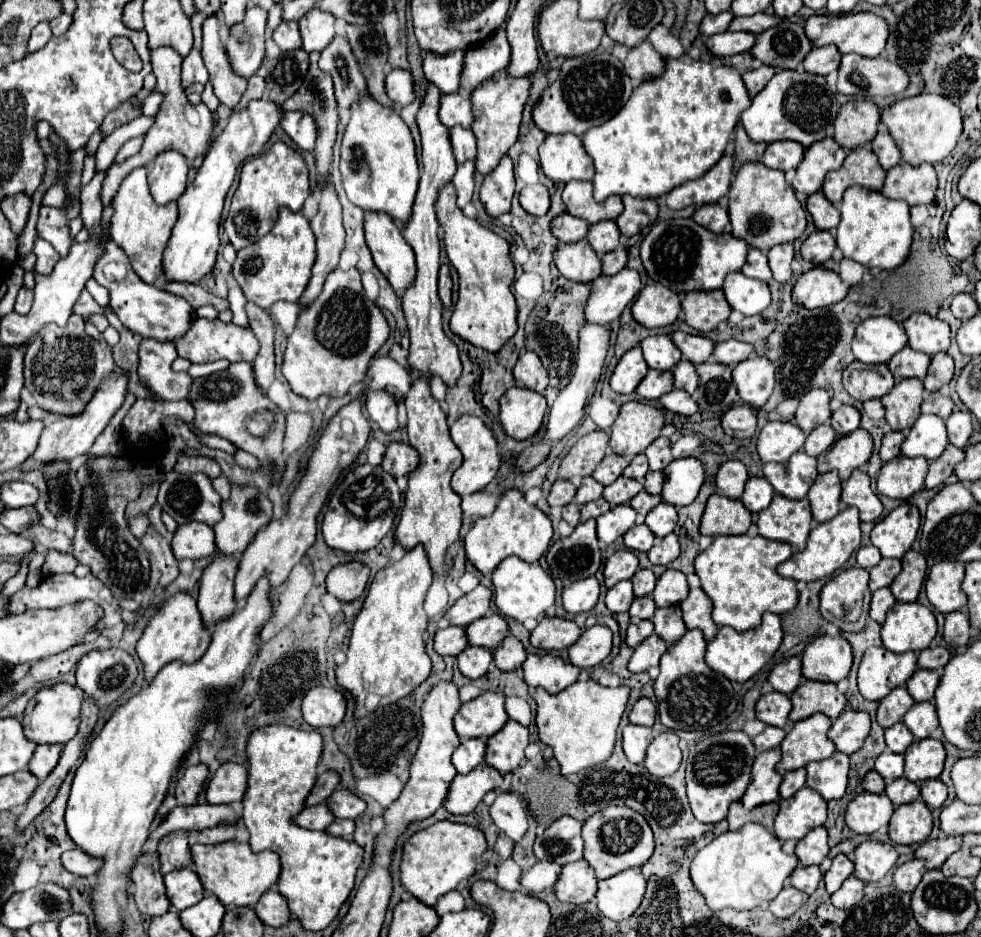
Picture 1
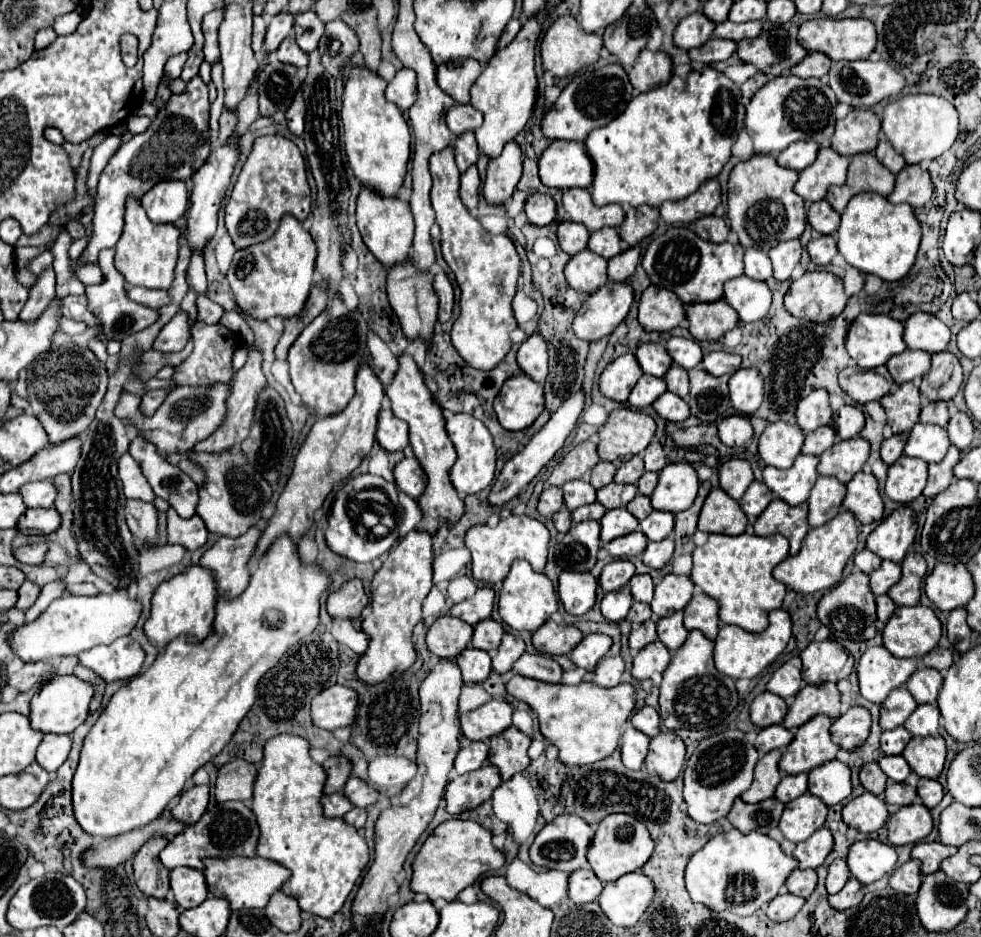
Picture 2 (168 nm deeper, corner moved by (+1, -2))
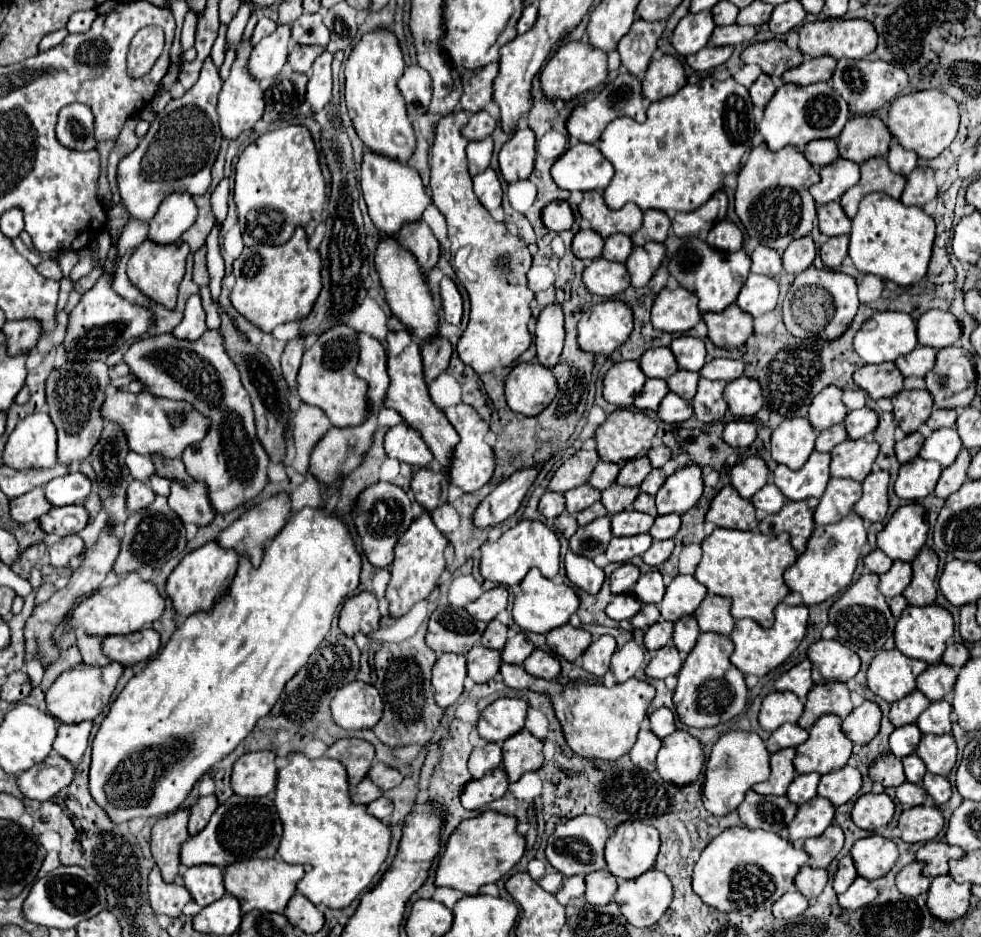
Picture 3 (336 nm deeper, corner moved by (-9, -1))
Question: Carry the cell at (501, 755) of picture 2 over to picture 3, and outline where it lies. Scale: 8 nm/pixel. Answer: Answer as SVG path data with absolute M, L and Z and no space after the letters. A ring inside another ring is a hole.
M521 729L503 743L503 767L511 783L529 771L537 771L543 765L541 749L543 741L533 737L527 729Z

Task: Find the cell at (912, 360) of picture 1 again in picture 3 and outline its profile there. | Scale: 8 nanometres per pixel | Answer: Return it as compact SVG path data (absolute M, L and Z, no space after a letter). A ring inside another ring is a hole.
M921 345L921 347L913 349L909 355L899 357L895 361L895 365L903 373L903 377L925 377L925 373L929 373L933 369L935 355L937 355L937 351L933 347Z

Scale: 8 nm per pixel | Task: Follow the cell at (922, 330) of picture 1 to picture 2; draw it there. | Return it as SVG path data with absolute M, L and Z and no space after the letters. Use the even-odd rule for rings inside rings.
M915 312L905 322L903 340L907 348L917 348L929 354L937 354L947 350L949 336L951 336L949 328L937 316L927 312Z

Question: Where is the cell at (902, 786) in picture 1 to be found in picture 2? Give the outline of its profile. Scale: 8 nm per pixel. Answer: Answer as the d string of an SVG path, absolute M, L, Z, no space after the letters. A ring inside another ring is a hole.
M911 774L905 782L889 782L885 790L885 802L893 808L913 804L917 798L917 776Z

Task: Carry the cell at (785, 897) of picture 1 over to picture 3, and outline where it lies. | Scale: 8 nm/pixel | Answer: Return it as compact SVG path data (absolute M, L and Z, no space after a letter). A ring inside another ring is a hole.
M789 891L773 905L773 915L777 919L793 919L801 915L807 907L809 907L809 901L799 891Z

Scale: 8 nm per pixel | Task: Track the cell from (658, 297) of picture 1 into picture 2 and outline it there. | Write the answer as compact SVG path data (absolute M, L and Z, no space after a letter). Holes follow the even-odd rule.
M649 286L639 300L639 324L647 332L669 332L685 320L685 308L675 292Z

